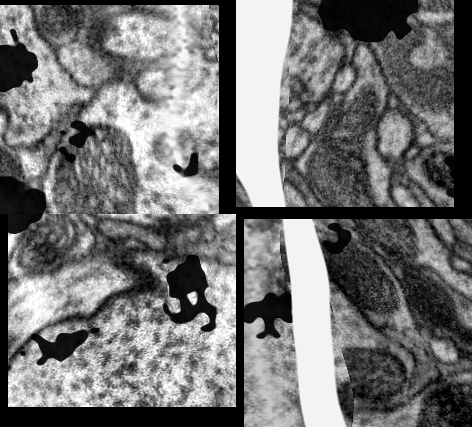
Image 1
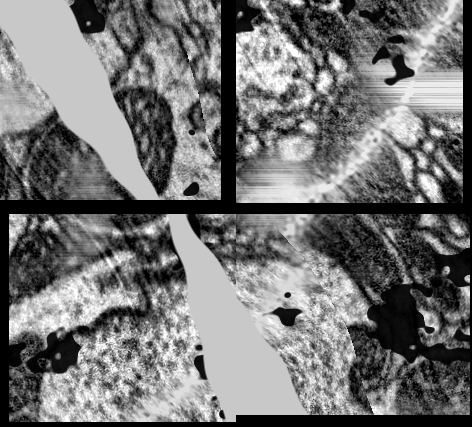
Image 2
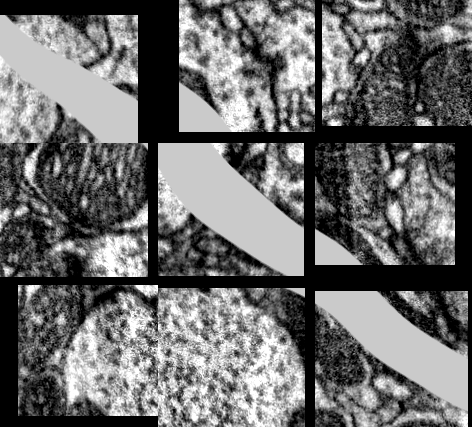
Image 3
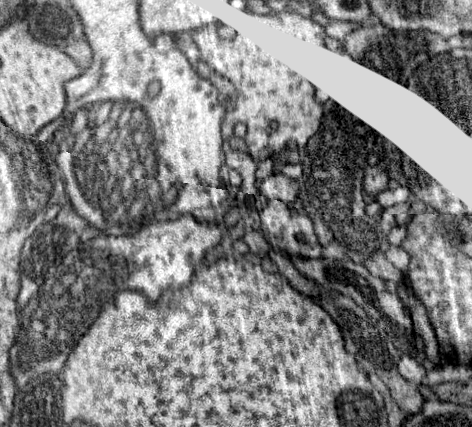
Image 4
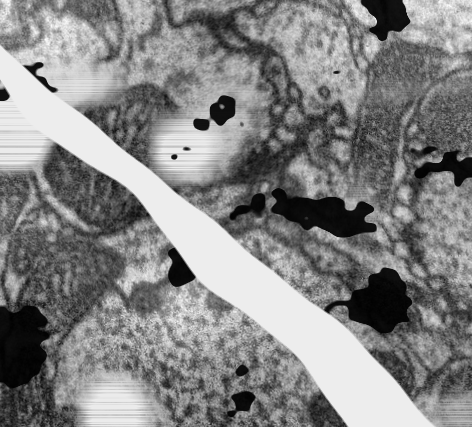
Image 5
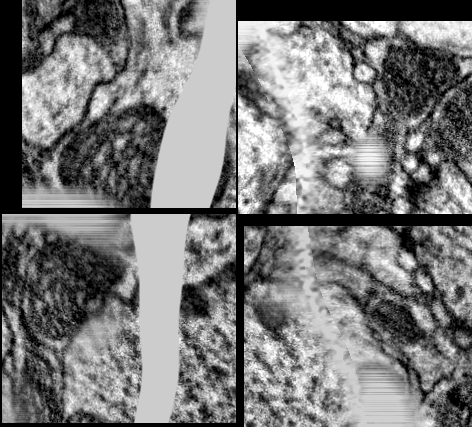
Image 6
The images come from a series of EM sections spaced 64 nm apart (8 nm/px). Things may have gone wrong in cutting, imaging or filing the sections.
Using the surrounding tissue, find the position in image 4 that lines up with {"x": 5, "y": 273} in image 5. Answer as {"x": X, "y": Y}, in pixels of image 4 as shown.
{"x": 15, "y": 285}

